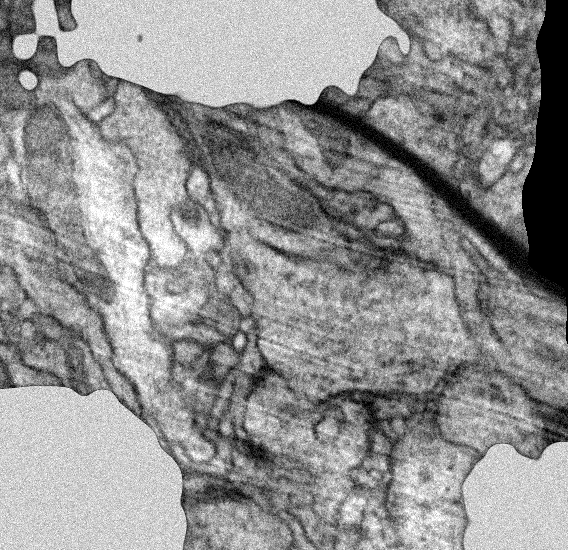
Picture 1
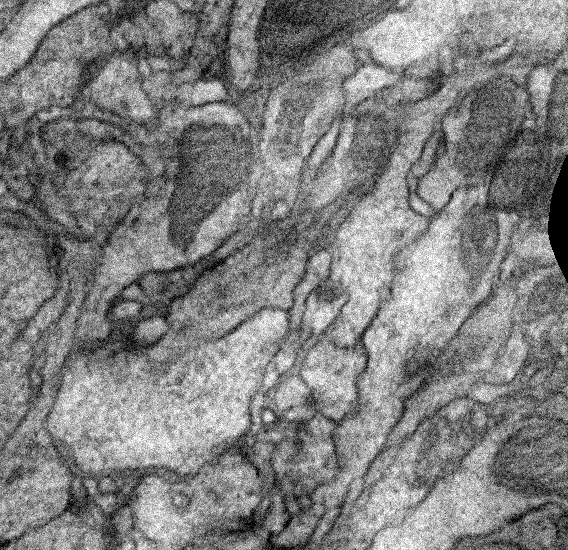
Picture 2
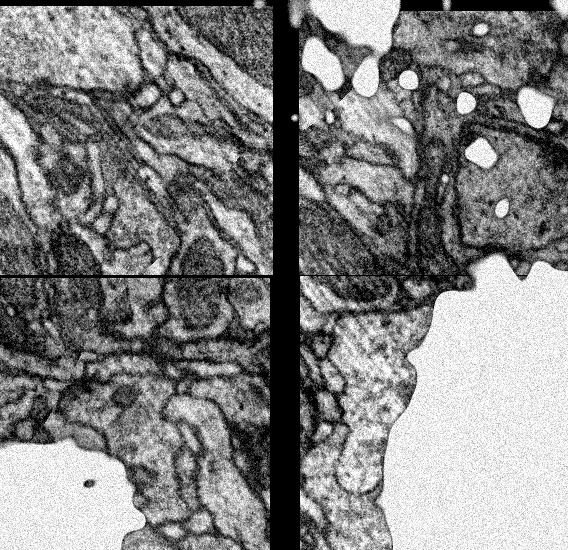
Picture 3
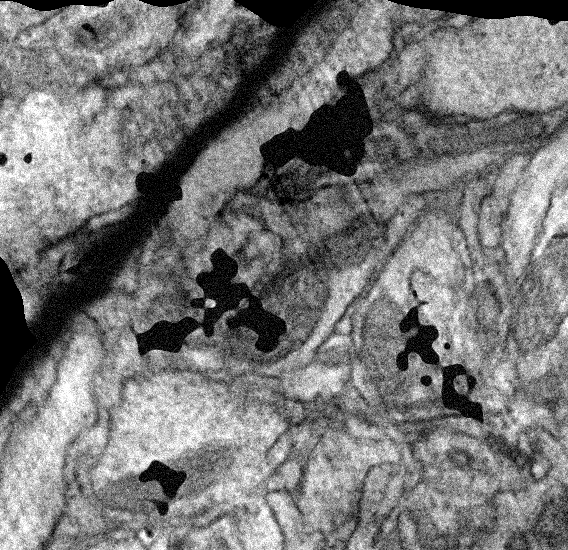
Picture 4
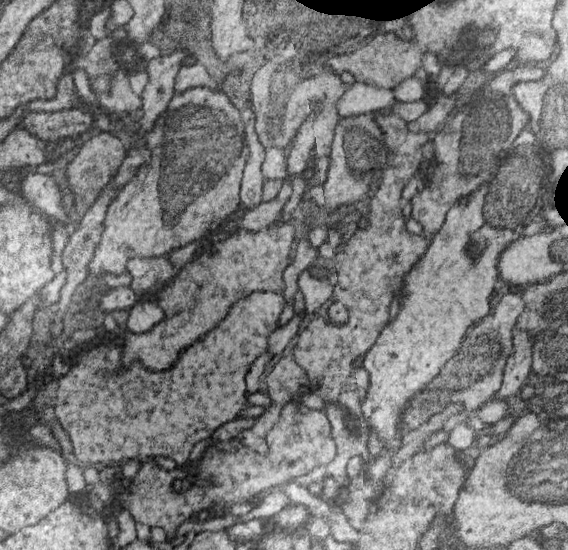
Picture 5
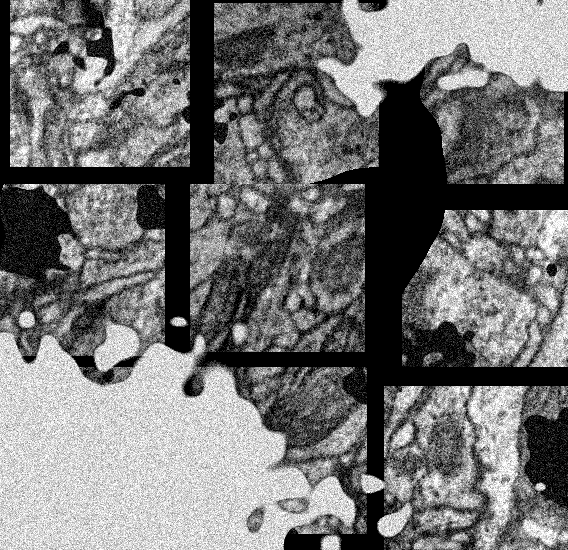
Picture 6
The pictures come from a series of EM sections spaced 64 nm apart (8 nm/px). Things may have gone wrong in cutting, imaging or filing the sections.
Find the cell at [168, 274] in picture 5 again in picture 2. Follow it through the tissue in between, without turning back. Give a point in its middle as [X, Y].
[153, 283]

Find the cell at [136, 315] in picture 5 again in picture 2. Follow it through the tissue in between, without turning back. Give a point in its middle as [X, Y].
[146, 332]

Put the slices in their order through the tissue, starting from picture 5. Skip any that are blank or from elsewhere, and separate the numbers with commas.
5, 2, 1, 6, 3, 4

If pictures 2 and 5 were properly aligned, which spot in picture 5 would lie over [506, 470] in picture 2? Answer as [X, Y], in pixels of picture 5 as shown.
[510, 487]

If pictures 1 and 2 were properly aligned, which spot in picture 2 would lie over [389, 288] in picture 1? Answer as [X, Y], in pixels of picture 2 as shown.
[124, 367]

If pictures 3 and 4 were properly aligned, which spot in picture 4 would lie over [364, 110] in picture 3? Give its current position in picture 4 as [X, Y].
[236, 157]

